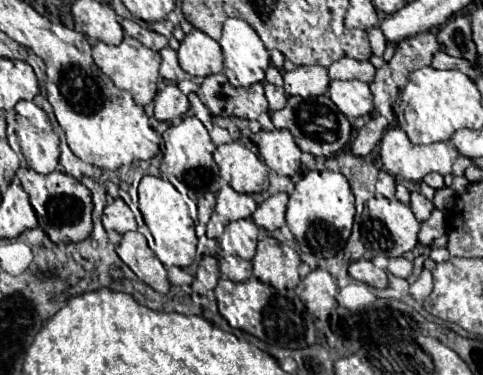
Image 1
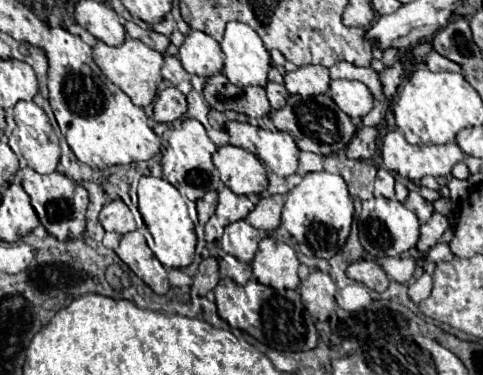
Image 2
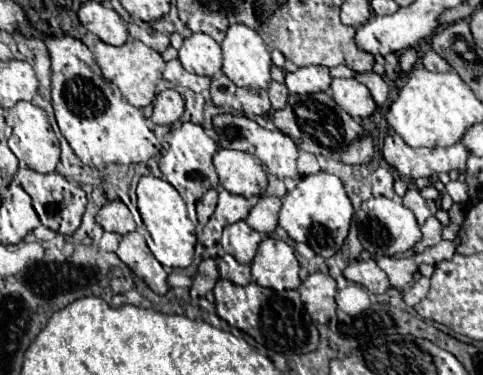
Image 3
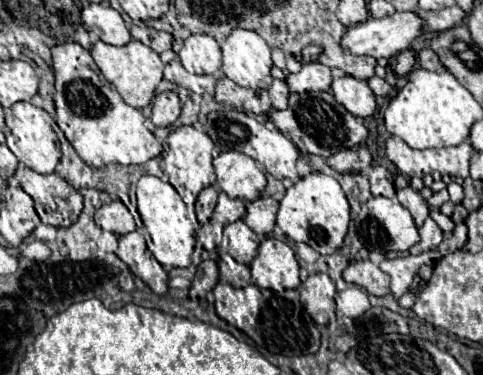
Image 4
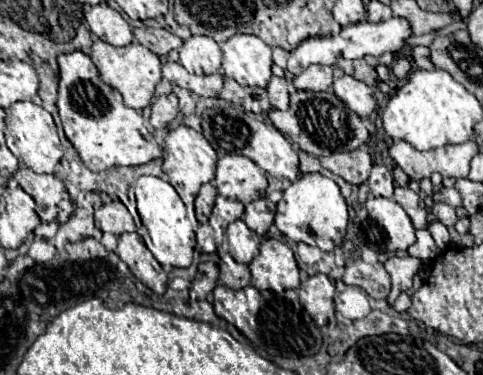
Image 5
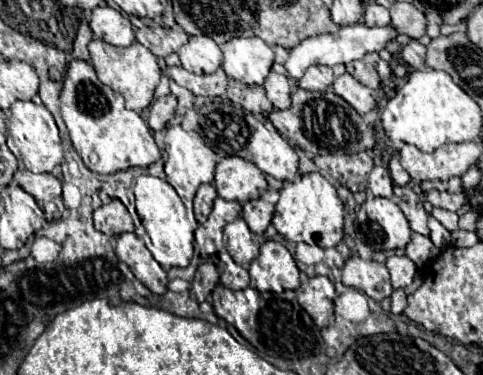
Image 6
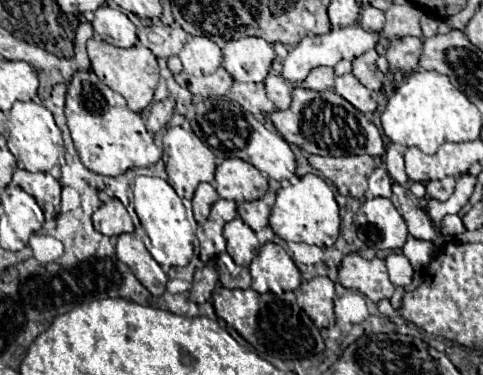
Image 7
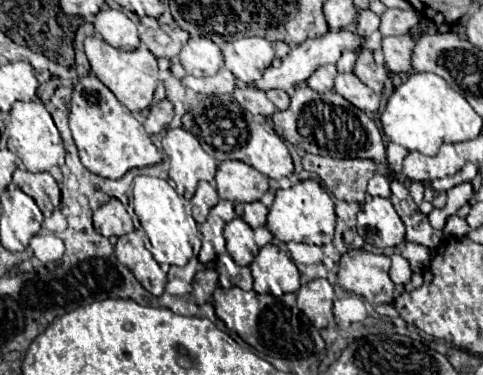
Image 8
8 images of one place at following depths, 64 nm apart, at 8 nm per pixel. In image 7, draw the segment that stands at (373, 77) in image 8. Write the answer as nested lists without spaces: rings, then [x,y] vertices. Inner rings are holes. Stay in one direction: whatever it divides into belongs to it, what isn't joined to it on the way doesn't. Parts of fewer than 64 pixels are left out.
[[[371,49],[364,53],[364,55],[354,59],[354,76],[370,90],[380,90],[383,87],[385,75],[379,71],[376,61],[379,55],[375,49]]]

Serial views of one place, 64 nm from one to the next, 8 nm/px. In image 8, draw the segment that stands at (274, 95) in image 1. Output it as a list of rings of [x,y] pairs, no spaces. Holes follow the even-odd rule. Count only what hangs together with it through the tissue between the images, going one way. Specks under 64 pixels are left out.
[[[268,90],[268,92],[266,92],[266,96],[272,100],[272,104],[274,104],[278,110],[286,110],[286,108],[288,108],[288,104],[290,104],[288,94],[286,94],[286,92],[282,92],[282,90]]]

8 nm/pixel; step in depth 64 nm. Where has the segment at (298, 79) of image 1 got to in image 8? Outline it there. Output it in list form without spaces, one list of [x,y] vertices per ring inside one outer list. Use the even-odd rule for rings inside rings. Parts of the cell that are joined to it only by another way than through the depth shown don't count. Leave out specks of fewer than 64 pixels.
[[[328,64],[324,68],[318,68],[310,78],[308,78],[308,86],[320,94],[330,92],[334,88],[334,78],[336,78],[336,66]]]

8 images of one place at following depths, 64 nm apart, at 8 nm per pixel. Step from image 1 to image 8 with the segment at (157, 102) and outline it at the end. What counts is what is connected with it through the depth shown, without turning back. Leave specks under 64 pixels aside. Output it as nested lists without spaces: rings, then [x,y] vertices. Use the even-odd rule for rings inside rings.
[[[162,100],[158,104],[154,104],[150,108],[150,114],[148,118],[144,120],[144,128],[146,132],[152,136],[152,134],[160,134],[162,130],[166,130],[166,126],[172,122],[174,118],[174,106],[170,100]]]

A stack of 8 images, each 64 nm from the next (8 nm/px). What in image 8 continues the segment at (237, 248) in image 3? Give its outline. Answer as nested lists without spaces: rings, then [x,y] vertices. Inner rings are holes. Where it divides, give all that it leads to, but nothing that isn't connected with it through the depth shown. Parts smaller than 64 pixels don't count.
[[[234,218],[224,226],[224,238],[226,238],[226,250],[240,266],[250,266],[254,256],[258,254],[258,246],[254,242],[252,228],[242,220]]]

